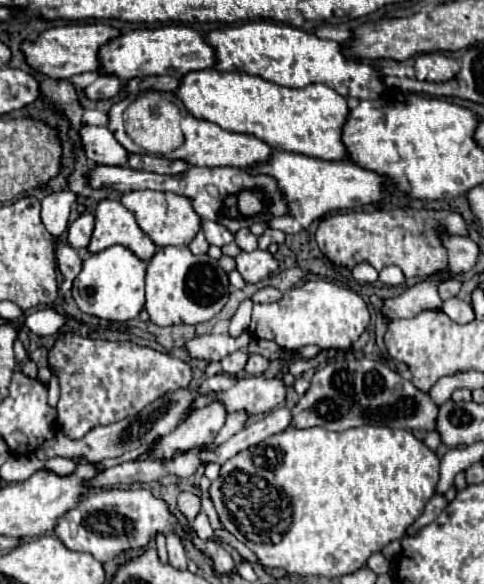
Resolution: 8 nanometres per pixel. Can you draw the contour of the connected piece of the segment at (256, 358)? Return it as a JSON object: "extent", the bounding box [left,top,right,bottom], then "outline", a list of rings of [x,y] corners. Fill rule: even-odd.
{"extent":[245,354,269,376],"outline":[[[249,354],[247,366],[245,366],[245,372],[247,372],[249,376],[261,376],[267,368],[269,368],[269,360],[265,360],[265,358],[259,356],[259,354]]]}

